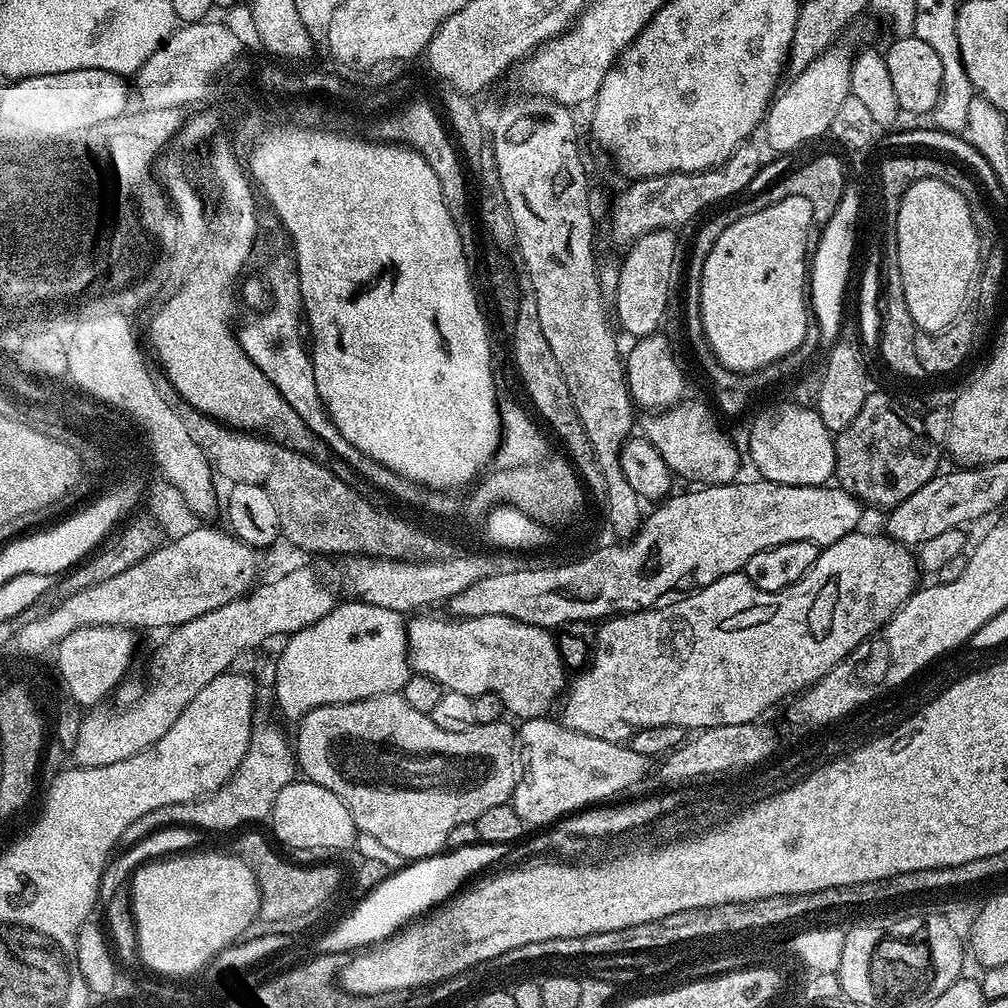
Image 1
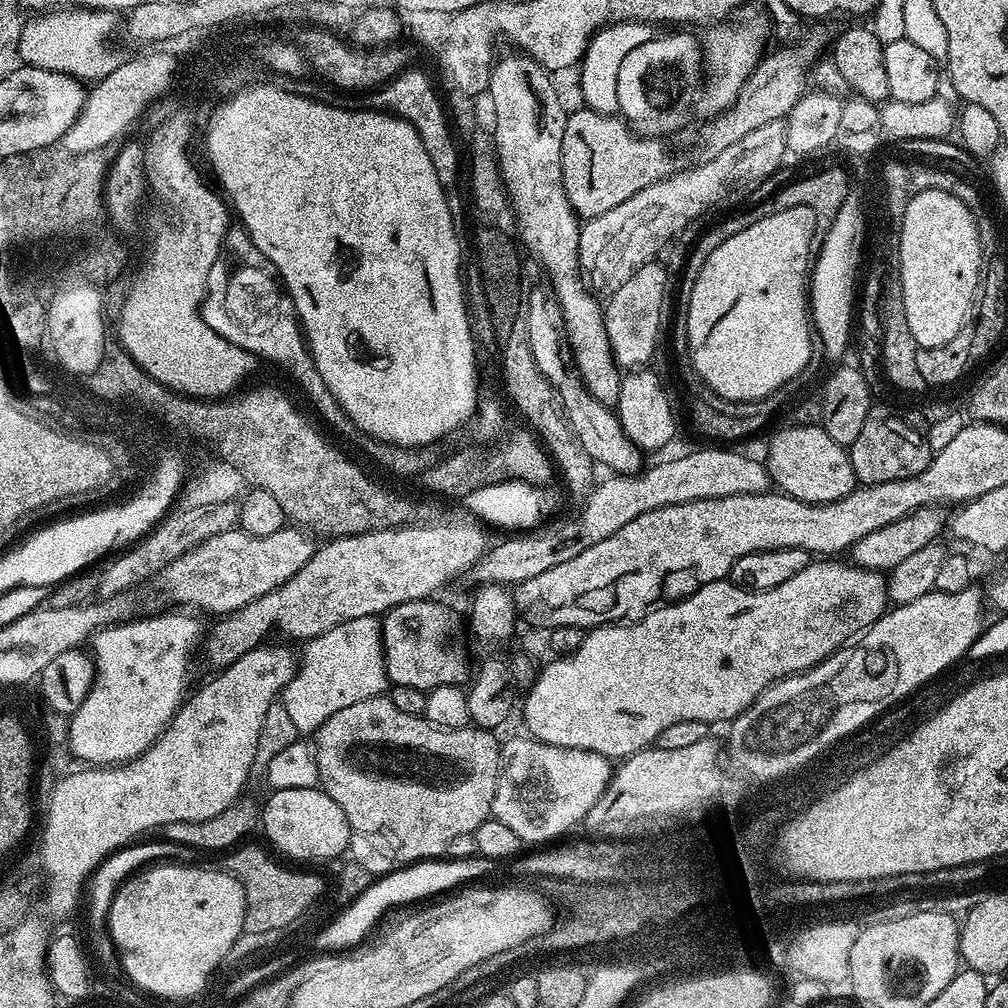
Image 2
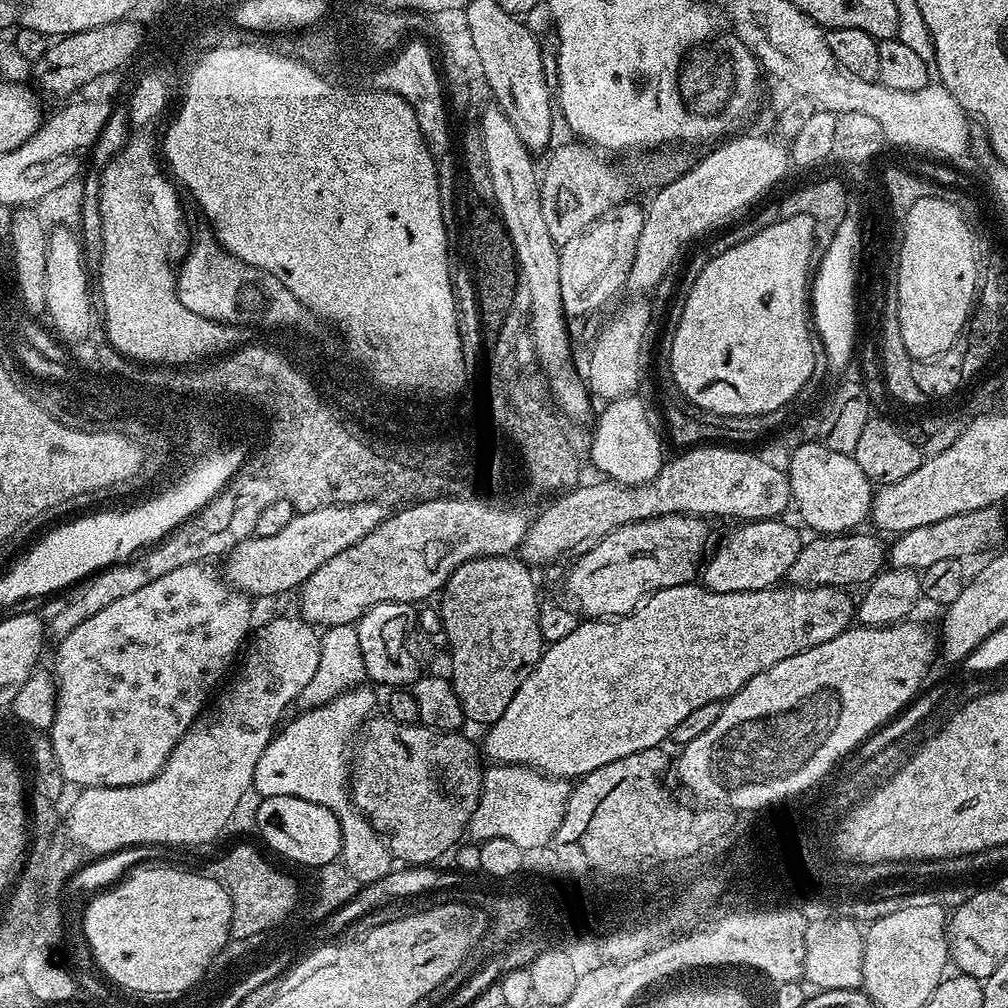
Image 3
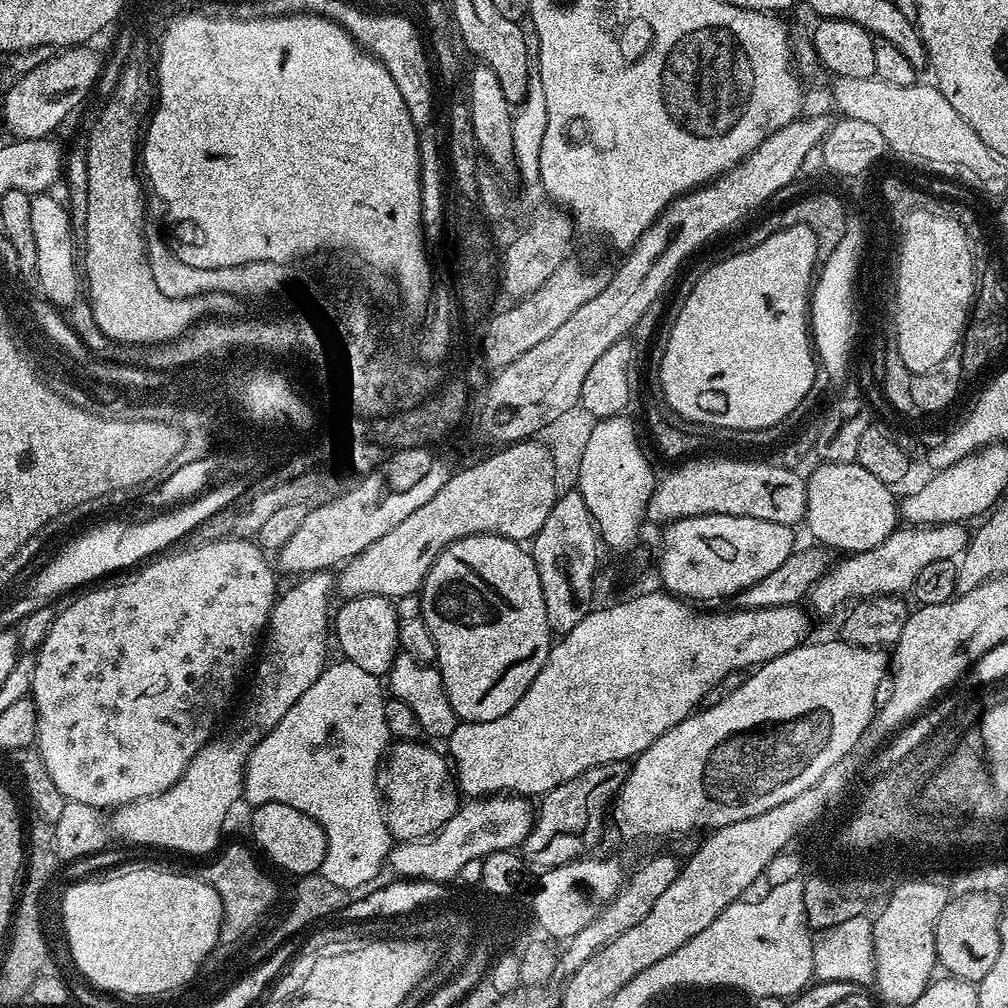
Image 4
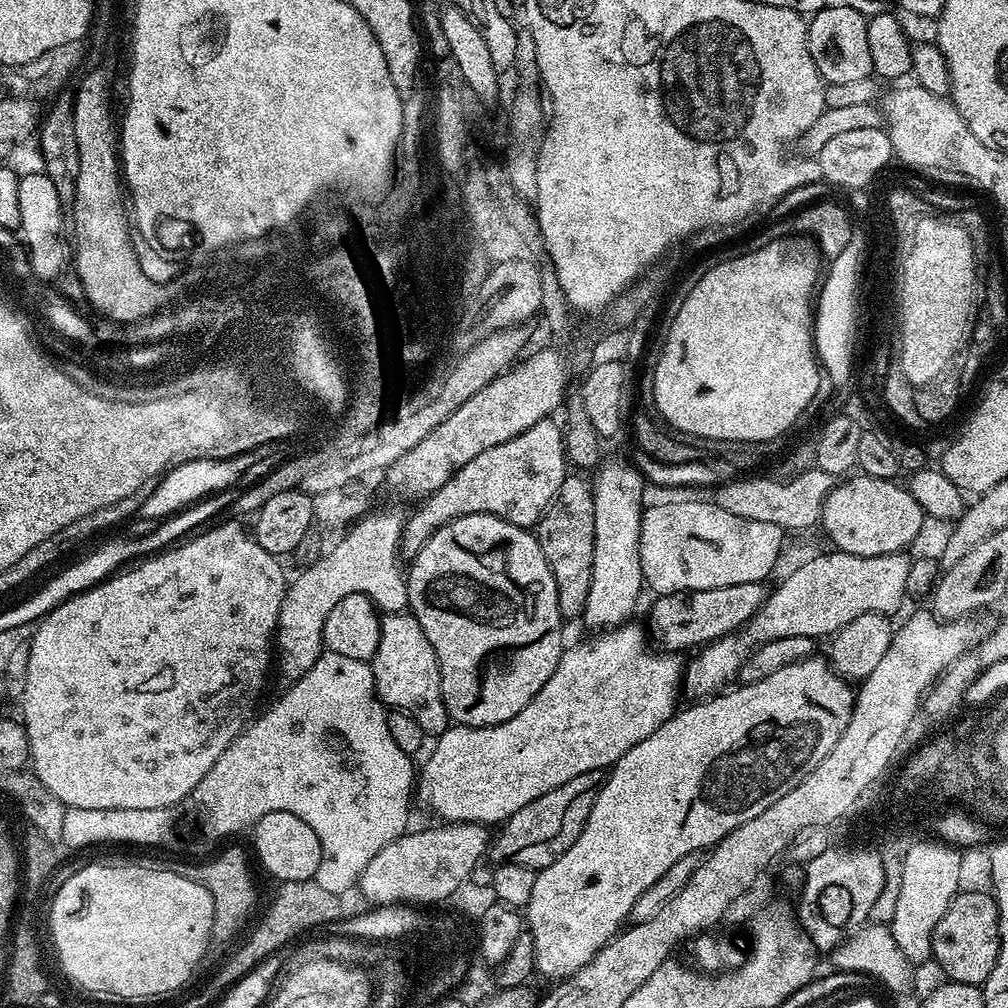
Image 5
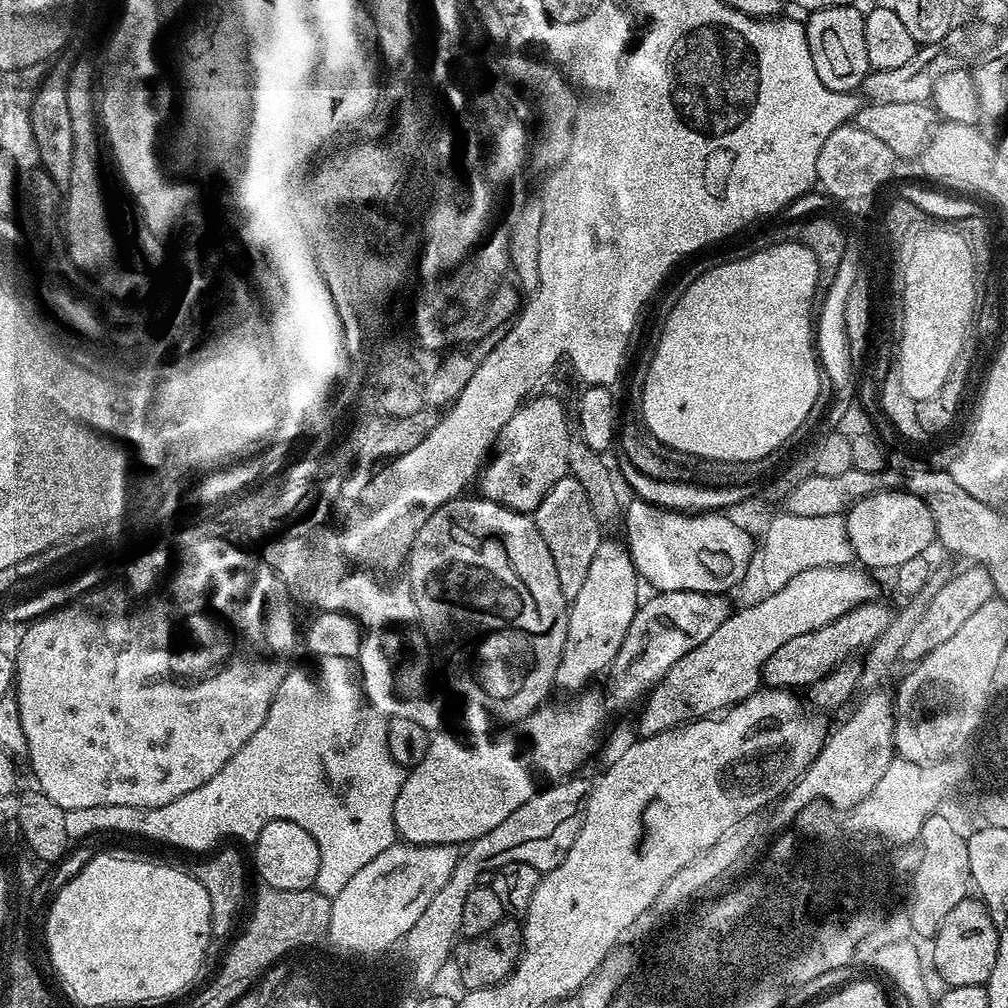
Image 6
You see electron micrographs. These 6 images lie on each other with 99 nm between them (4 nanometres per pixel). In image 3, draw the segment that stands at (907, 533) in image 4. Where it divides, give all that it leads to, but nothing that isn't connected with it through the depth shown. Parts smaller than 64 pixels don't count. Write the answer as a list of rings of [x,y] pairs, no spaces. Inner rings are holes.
[[[993,506],[982,510],[970,510],[966,514],[954,514],[950,518],[942,518],[942,522],[930,522],[930,526],[918,526],[909,532],[899,533],[890,544],[890,564],[893,568],[911,568],[923,570],[934,566],[934,562],[943,562],[946,558],[963,558],[965,554],[988,552],[991,544],[996,544],[1004,536],[1004,520],[1000,517],[1001,509]]]

